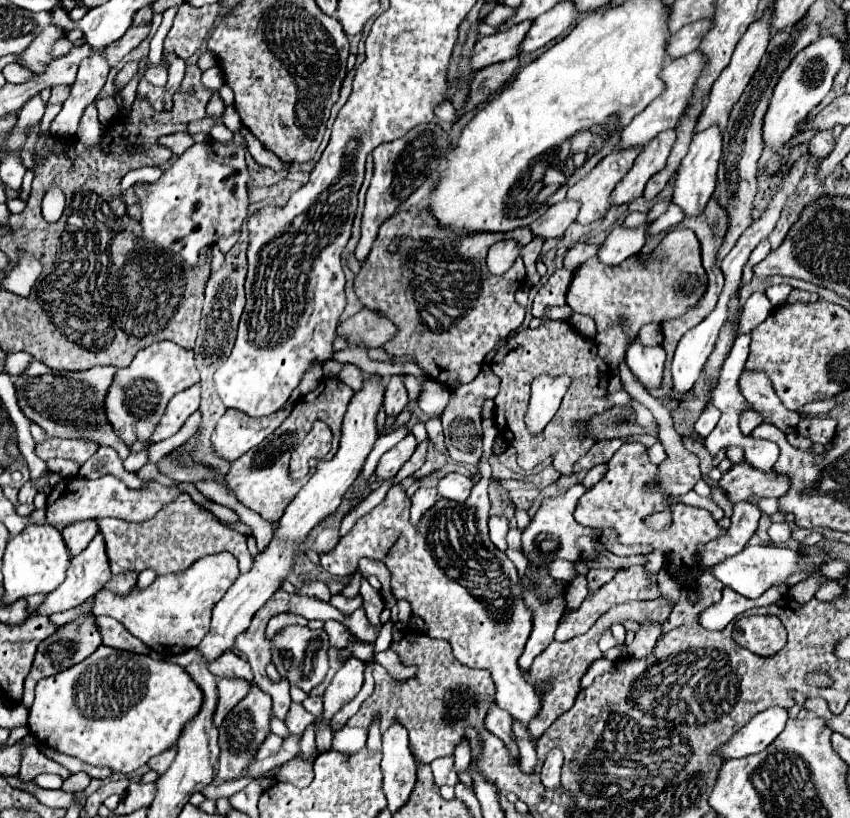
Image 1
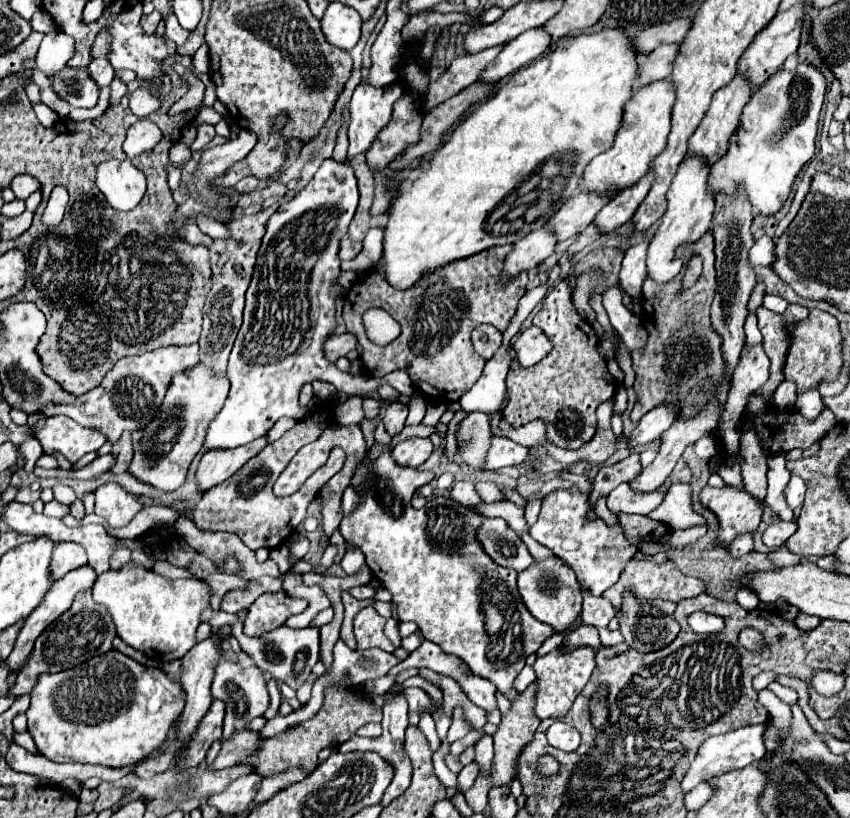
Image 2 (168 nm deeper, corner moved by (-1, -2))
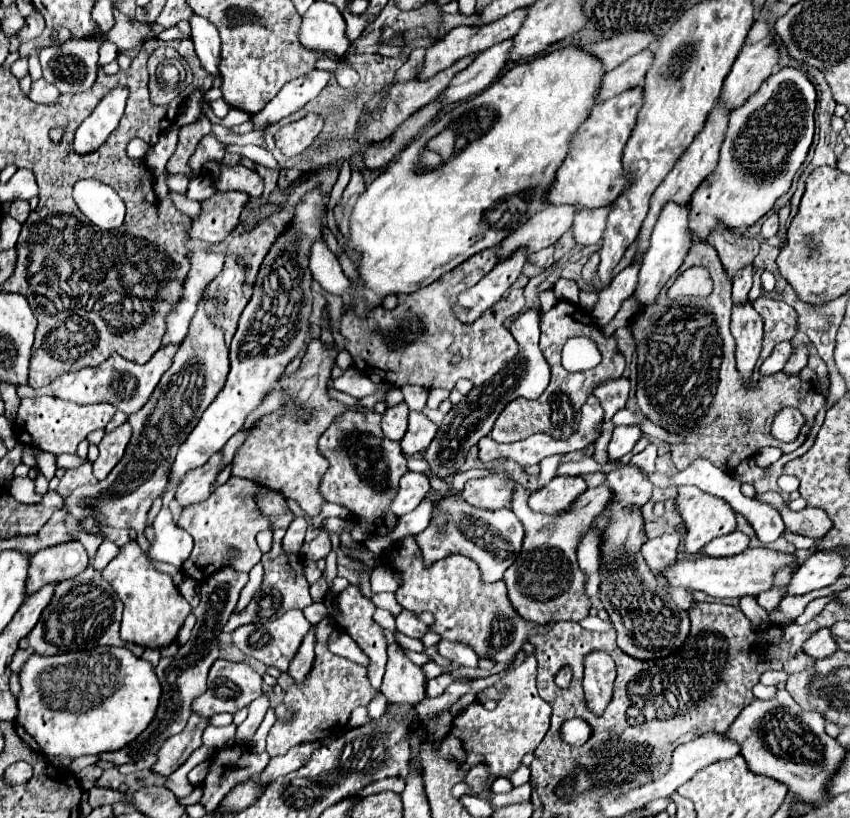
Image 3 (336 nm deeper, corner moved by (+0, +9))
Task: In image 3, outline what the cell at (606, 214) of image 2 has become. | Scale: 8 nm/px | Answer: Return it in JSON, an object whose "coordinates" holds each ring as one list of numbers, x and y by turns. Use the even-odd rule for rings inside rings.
{"coordinates":[[610,205,604,209,582,209,572,225,574,239,578,245,596,245,606,231,606,213,610,213]]}

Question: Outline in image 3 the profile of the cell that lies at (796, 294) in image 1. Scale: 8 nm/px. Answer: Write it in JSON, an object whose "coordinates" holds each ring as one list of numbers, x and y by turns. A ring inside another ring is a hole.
{"coordinates":[[706,241,692,245,678,273,692,265,710,271,714,289,708,297,668,299,666,289,662,289,658,301,638,313,630,325,638,353,638,409,652,423,686,437,684,443,672,445,672,461,678,471,702,457,720,469,726,467,726,473,734,473,734,467,742,459,754,457,756,451,766,445,780,447,784,453,798,449,810,433,816,413,826,407,828,399,820,395,812,383,800,381,799,375,790,377,776,373,764,376,760,375,759,369,776,343,794,337,798,331,798,313,788,303,769,300,763,295,752,303,764,321,764,343,754,368,754,385,744,385,734,365,734,339,730,335,732,281,720,265,716,249],[786,407,798,409,806,419,792,443,782,443,770,433,776,413]]}

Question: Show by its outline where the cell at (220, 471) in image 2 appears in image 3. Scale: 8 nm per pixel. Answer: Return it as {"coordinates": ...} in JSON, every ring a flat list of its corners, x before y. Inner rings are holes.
{"coordinates":[[222,451,210,457,210,461,202,465,202,469,192,469,190,473,186,473,176,491,176,499,180,501,180,505,186,507,210,497,216,485,216,477,220,475,220,469,222,469]]}

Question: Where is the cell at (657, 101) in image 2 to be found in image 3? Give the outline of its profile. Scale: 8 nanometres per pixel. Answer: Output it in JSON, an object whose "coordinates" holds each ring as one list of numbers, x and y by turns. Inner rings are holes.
{"coordinates":[[642,87,628,89,618,97,594,105,588,121,576,133,570,155,556,173,556,181,550,187,548,201,562,205,570,203,580,209,594,209,612,203,622,189,626,189,626,171,622,169,622,149,630,139,630,133,638,121,638,109,642,109]]}

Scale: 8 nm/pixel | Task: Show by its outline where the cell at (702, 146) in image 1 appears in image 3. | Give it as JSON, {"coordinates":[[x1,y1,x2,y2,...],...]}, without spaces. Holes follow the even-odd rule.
{"coordinates":[[668,201,662,207,658,223,650,235,650,249,644,253,644,265,640,269,640,281,638,281,638,287,634,291,634,297,638,299,640,307,656,301,660,289,666,285,666,281,682,265,690,245,692,245,692,241,690,241,690,205,674,205,674,201]]}

